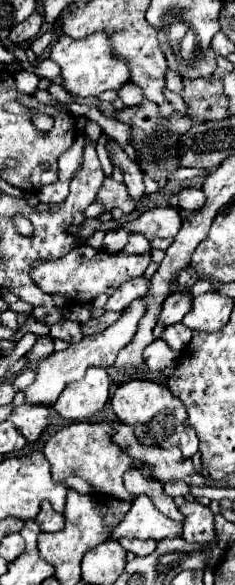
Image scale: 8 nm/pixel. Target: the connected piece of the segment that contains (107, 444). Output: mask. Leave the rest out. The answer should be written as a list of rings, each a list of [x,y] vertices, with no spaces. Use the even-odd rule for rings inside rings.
[[[73,422],[49,438],[43,454],[47,456],[47,460],[51,464],[51,476],[55,482],[63,482],[67,476],[75,474],[75,476],[83,478],[85,482],[89,482],[89,486],[95,492],[113,496],[119,500],[127,500],[127,502],[131,502],[135,498],[123,486],[123,474],[131,466],[143,470],[145,478],[153,478],[153,472],[149,472],[149,468],[145,468],[141,462],[135,462],[121,446],[117,446],[113,442],[113,426],[107,422],[99,422],[99,424]]]

